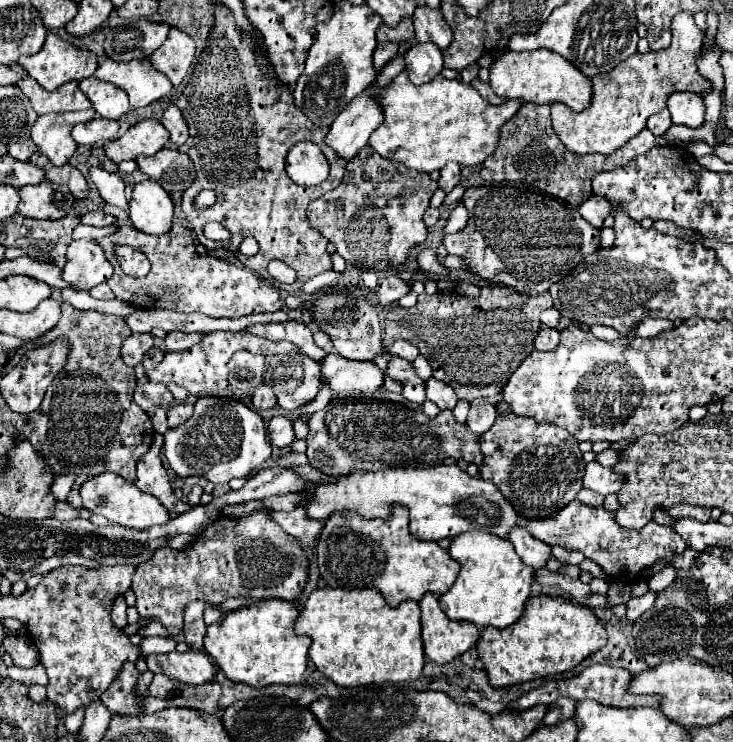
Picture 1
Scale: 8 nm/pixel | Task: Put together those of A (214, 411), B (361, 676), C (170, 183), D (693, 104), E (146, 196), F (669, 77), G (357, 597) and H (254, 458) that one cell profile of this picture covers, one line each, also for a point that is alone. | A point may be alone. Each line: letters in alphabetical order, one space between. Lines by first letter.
A H
B G
C
D
E
F

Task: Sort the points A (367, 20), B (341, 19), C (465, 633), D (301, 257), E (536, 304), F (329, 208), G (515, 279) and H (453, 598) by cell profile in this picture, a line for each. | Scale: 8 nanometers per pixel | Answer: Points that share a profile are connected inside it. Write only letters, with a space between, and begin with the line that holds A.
A B
C
D
E
F
G
H

